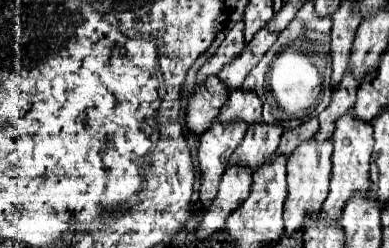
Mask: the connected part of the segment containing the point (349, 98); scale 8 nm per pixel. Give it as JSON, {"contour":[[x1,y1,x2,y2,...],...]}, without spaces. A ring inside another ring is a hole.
{"contour":[[350,69,344,73,342,81,332,89,332,101,330,105,318,115,320,121,320,131,316,133,318,141,324,141,326,137,332,137,334,133,334,123,340,115,346,113,356,101,356,85,354,85,354,75,350,75]]}

